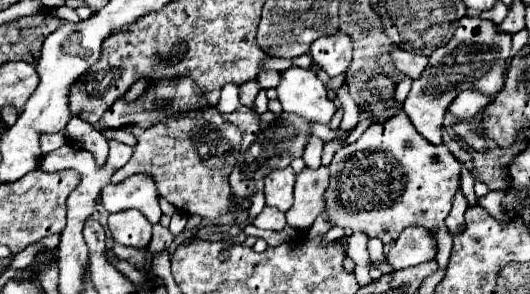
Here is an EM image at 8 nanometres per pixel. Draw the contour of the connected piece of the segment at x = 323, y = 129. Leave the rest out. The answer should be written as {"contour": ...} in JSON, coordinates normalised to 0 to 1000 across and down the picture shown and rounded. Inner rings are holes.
{"contour":[[[640,367],[619,425],[589,422],[589,456],[592,456],[592,463],[604,463],[611,483],[623,483],[623,476],[634,476],[634,469],[653,469],[660,449],[640,442],[643,401],[645,371]]]}

